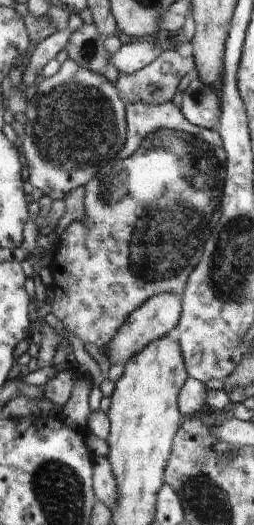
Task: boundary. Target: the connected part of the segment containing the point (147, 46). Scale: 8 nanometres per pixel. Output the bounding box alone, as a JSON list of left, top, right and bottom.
[111,40,162,74]

